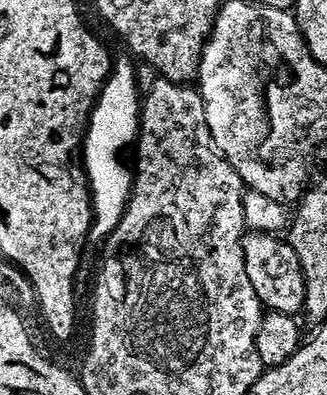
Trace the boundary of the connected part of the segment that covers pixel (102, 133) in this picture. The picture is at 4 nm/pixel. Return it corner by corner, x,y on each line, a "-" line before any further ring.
124,55
114,59
113,69
98,93
81,150
86,181
90,188
92,216
87,237
90,243
100,243
113,232
121,221
132,189
132,173
123,164
120,153
128,143
130,145
136,139
137,125
140,123
140,103
133,70
134,61
130,55

